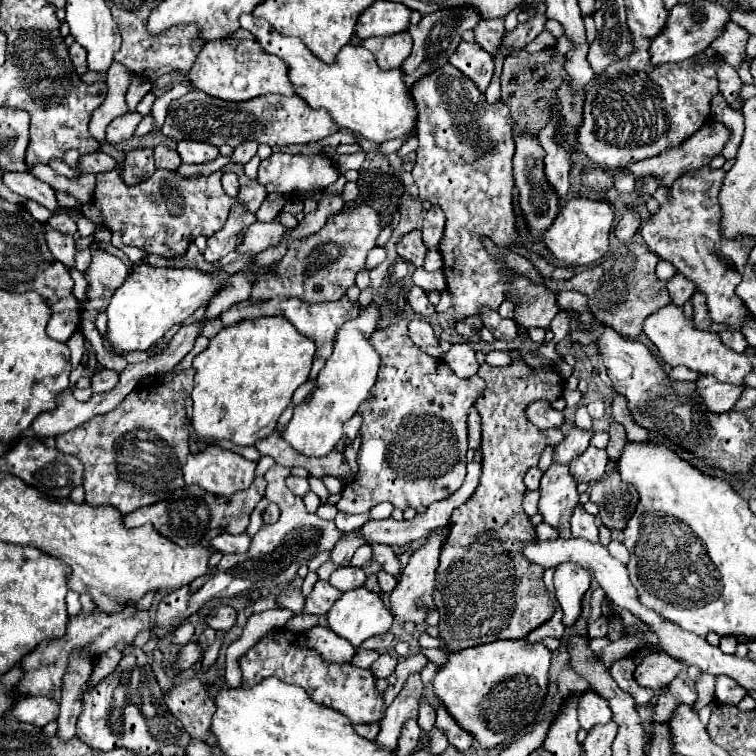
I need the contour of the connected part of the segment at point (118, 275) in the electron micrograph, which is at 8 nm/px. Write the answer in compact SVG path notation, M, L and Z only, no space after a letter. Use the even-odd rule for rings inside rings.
M93 242L89 246L93 262L85 272L89 282L87 286L87 302L81 306L81 316L87 320L95 320L97 310L105 310L109 306L113 290L117 290L127 278L127 264L109 252L97 248Z

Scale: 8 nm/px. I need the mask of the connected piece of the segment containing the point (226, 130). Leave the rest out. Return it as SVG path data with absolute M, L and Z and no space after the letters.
M191 90L179 100L171 102L167 108L167 118L161 128L163 136L181 142L181 140L197 140L213 146L229 144L237 148L243 142L257 142L267 146L287 146L287 144L307 144L323 140L325 136L337 132L339 126L331 120L325 110L313 110L299 96L281 96L281 94L265 94L259 98L251 98L245 102L227 102L215 96L207 96L201 90Z

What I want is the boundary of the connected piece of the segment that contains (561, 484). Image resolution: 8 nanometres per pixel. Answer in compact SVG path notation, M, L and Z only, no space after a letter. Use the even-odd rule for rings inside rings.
M551 464L551 468L543 474L541 478L541 500L539 500L539 514L543 518L545 524L553 526L561 538L569 538L569 520L573 514L573 508L579 504L579 492L577 491L577 484L569 474L569 466L563 464Z

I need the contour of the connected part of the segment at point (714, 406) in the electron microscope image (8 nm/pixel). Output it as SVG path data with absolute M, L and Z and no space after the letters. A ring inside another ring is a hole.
M699 376L695 380L695 390L701 396L703 404L709 408L709 412L729 412L733 404L737 402L739 394L743 392L745 386L731 386L731 384L721 384L715 382L711 376Z

